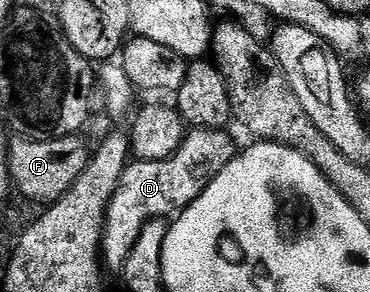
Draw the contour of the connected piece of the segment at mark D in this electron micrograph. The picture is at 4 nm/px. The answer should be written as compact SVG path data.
M192 128L184 135L184 143L166 160L150 160L141 162L139 160L129 161L122 172L122 180L118 180L118 188L108 205L108 215L104 221L104 240L102 243L102 262L109 271L123 271L124 261L130 256L134 244L138 244L138 236L142 236L142 230L146 224L150 224L156 218L165 220L186 209L191 202L198 200L200 193L214 181L218 172L226 168L238 153L238 146L232 143L232 138L228 135L227 129L223 130L202 130Z

